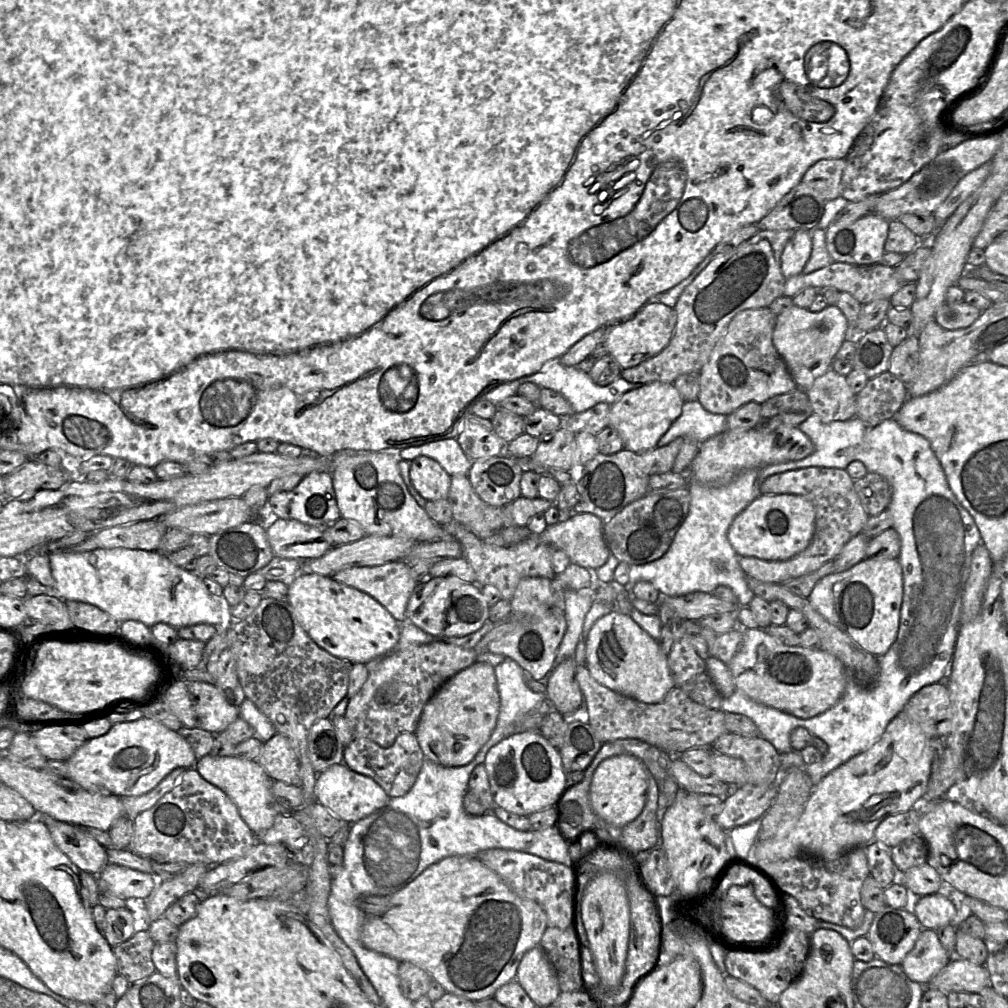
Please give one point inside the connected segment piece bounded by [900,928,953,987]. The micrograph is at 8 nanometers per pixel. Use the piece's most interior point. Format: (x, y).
(928, 957)

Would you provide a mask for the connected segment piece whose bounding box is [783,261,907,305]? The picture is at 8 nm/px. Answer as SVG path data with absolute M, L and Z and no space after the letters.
M832 262L832 264L816 270L809 274L799 274L786 279L783 296L793 297L799 291L814 287L823 289L834 287L839 292L847 292L857 299L862 305L878 299L890 299L904 284L893 267L877 264L856 265L843 262Z

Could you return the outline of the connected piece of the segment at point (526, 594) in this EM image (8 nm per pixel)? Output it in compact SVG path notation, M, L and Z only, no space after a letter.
M545 577L522 578L510 600L512 613L526 617L523 626L492 641L487 651L510 658L534 680L540 681L555 667L555 659L564 637L567 622L564 591Z

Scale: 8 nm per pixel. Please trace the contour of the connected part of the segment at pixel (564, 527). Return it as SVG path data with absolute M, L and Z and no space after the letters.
M572 513L536 536L563 550L571 563L597 570L611 554L603 536L603 525L604 521L594 514Z

